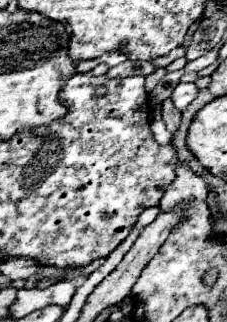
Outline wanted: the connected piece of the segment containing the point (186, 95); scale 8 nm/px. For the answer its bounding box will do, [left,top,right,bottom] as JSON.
[172,83,198,111]

